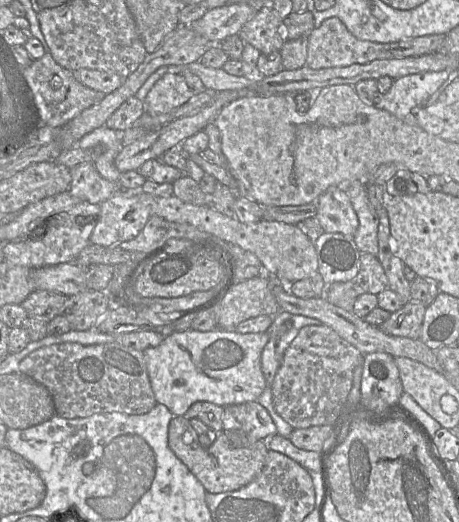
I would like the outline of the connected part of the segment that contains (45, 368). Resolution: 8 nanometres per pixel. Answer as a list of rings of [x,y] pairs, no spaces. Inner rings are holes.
[[[66,342],[41,347],[20,362],[18,373],[45,386],[52,396],[56,415],[67,419],[110,412],[141,415],[157,404],[143,352],[117,342],[96,345]]]

